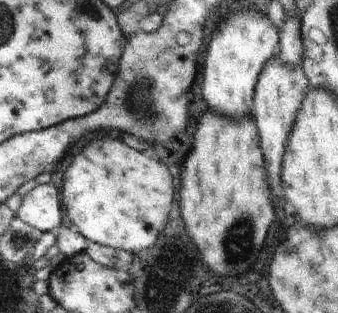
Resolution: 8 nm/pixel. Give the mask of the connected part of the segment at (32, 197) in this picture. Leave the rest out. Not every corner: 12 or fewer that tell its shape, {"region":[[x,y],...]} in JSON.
{"region":[[52,182],[22,198],[16,218],[41,232],[61,225]]}

